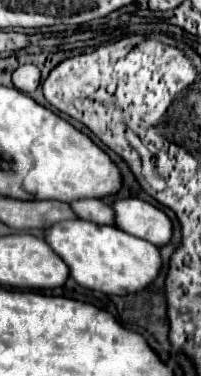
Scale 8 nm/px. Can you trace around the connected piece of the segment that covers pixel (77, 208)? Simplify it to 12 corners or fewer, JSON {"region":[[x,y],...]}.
{"region":[[98,198],[70,202],[72,212],[96,224],[114,224]]}

